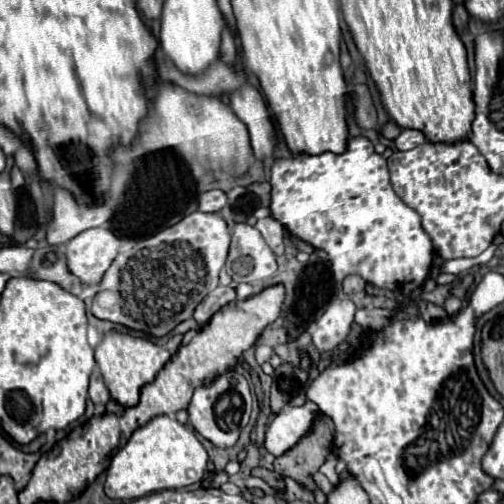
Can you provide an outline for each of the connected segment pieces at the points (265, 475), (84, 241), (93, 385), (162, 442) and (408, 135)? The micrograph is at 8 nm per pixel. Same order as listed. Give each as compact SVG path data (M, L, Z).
M258 466L252 470L252 475L262 478L270 486L277 488L277 490L283 490L284 488L283 477L274 471Z
M91 228L77 238L69 240L65 246L67 268L73 276L81 280L83 286L99 284L113 258L117 256L119 240L111 230Z
M95 368L91 374L91 382L89 382L89 398L95 406L99 404L107 404L109 402L109 390L101 378L101 372Z
M157 416L149 424L137 428L129 442L113 456L107 468L105 494L111 500L135 500L159 490L175 490L197 484L207 470L207 450L197 436L171 416Z
M403 130L395 140L393 140L393 146L395 150L413 150L415 146L423 144L425 142L425 136L419 132L419 130Z

